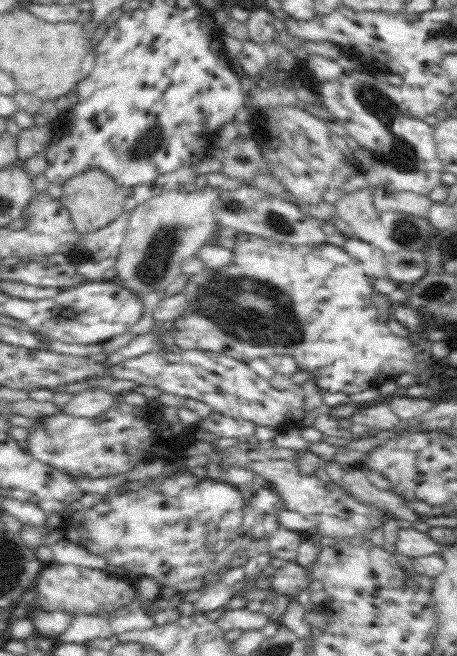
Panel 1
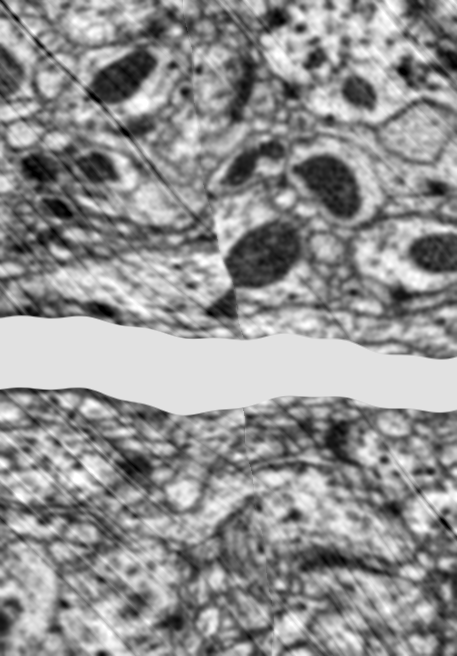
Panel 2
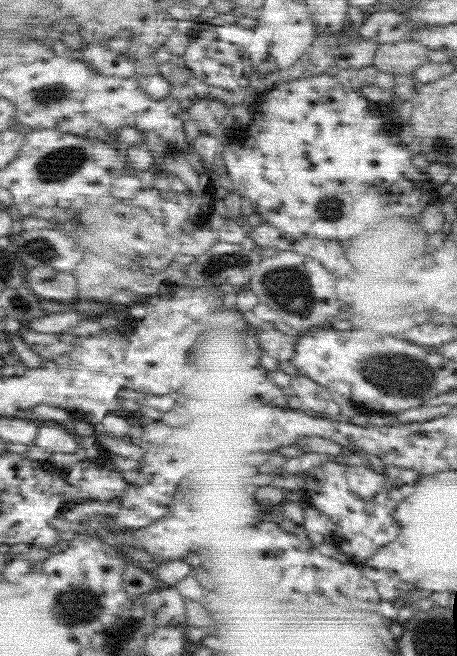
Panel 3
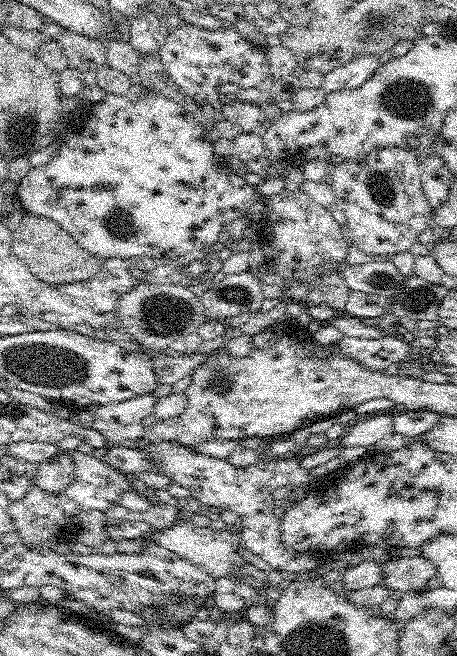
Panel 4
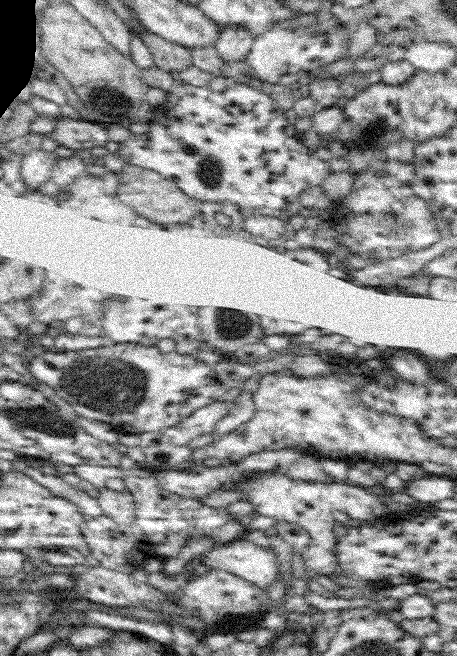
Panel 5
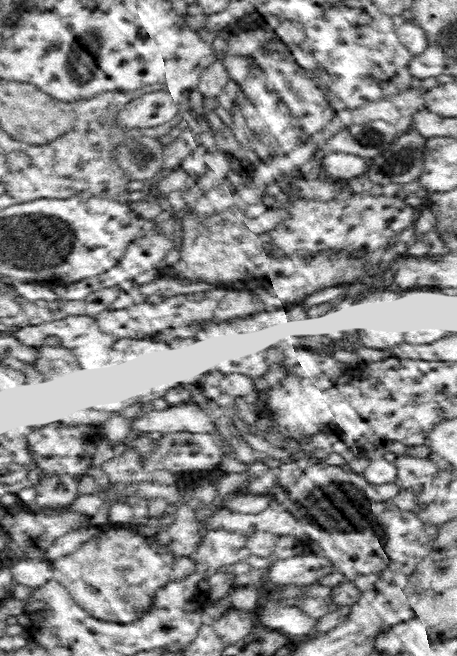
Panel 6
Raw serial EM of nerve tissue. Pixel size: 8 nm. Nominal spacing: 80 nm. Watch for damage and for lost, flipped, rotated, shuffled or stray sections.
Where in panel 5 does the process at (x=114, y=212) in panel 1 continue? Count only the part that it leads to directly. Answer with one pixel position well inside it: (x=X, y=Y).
(x=155, y=197)

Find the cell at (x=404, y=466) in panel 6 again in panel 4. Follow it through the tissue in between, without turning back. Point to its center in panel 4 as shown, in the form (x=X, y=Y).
(x=402, y=572)

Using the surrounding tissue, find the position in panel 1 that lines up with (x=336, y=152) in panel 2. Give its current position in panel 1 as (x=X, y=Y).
(x=161, y=209)

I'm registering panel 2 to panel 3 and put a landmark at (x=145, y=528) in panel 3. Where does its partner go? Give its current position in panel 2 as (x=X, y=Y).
(x=190, y=514)

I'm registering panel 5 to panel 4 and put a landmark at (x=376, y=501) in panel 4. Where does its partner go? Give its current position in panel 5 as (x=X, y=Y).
(x=435, y=546)

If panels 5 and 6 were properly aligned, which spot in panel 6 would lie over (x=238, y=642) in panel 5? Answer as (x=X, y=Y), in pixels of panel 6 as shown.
(x=200, y=500)

